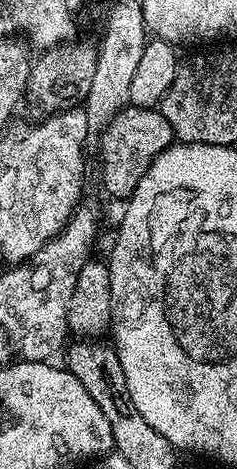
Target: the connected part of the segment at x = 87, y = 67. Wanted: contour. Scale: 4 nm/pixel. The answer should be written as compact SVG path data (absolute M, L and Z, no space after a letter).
M71 40L64 45L39 52L33 58L28 83L24 92L25 100L30 100L42 115L60 113L63 109L73 109L85 102L92 88L92 75L96 75L97 48L86 41Z

